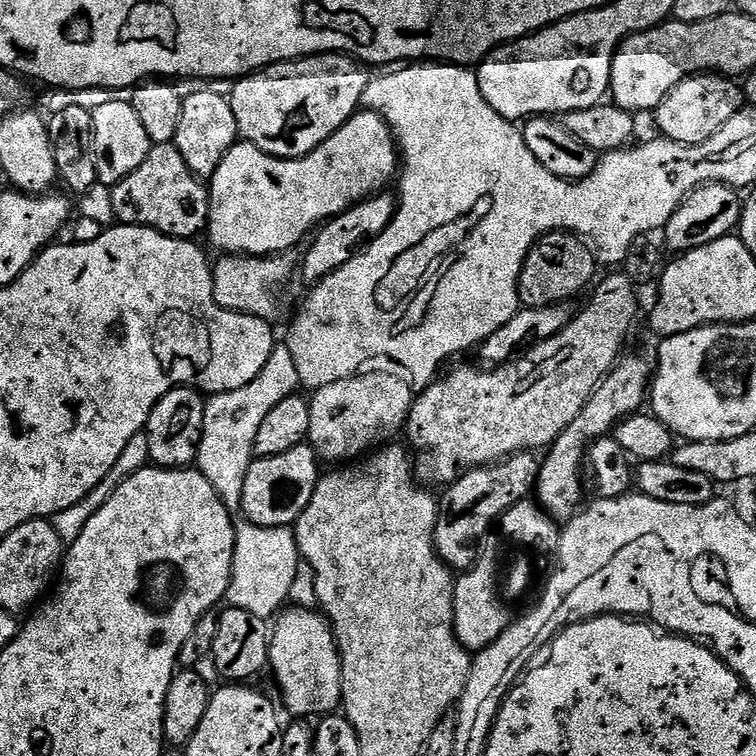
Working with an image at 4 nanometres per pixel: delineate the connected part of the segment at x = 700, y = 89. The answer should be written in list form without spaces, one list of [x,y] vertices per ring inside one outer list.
[[[724,74],[685,76],[683,82],[670,90],[670,94],[654,110],[656,124],[660,127],[659,135],[665,140],[683,144],[701,144],[714,138],[714,134],[718,134],[718,130],[722,130],[722,126],[726,126],[726,122],[745,107],[743,87],[736,83],[735,79]]]

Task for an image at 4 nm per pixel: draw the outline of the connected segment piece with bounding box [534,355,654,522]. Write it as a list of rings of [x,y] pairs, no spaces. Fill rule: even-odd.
[[[625,355],[616,367],[604,377],[604,381],[596,388],[596,393],[586,402],[586,406],[582,406],[582,414],[578,414],[578,418],[574,418],[574,422],[570,422],[570,426],[566,426],[566,430],[562,430],[560,437],[547,449],[546,455],[548,457],[546,455],[543,457],[540,476],[536,480],[534,492],[537,497],[540,495],[538,497],[540,507],[557,522],[571,520],[577,512],[581,511],[582,505],[585,503],[586,457],[591,444],[595,440],[599,440],[601,436],[609,435],[619,425],[620,421],[625,420],[627,416],[637,415],[643,409],[640,407],[643,404],[645,407],[646,401],[649,399],[650,385],[654,375],[653,365],[649,361],[647,364],[640,356],[627,356]]]

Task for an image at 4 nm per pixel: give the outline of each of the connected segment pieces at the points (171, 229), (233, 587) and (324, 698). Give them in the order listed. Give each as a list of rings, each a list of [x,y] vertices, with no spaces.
[[[175,143],[153,144],[150,154],[146,154],[146,162],[142,162],[130,178],[114,185],[112,201],[119,223],[153,228],[163,236],[173,236],[175,240],[192,240],[207,229],[209,191],[209,185],[192,173]]]
[[[240,518],[235,521],[236,546],[227,603],[238,610],[250,610],[258,618],[271,621],[289,603],[290,586],[302,559],[295,531],[291,527],[267,528]]]
[[[285,607],[275,617],[270,639],[270,672],[276,675],[276,684],[292,718],[320,718],[335,713],[342,704],[342,666],[336,635],[327,616],[316,608]]]

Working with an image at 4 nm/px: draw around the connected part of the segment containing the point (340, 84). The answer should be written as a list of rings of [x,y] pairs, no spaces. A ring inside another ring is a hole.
[[[325,54],[322,56],[306,56],[303,60],[286,60],[283,64],[269,64],[268,67],[260,69],[259,72],[239,77],[236,80],[234,92],[230,97],[232,109],[234,110],[234,122],[238,122],[238,130],[240,131],[239,139],[258,146],[258,150],[262,150],[271,156],[276,156],[279,160],[297,160],[299,156],[309,156],[315,148],[322,146],[322,142],[326,142],[326,138],[333,136],[351,116],[356,115],[358,109],[363,105],[364,91],[369,79],[369,69],[363,63],[343,54]]]

